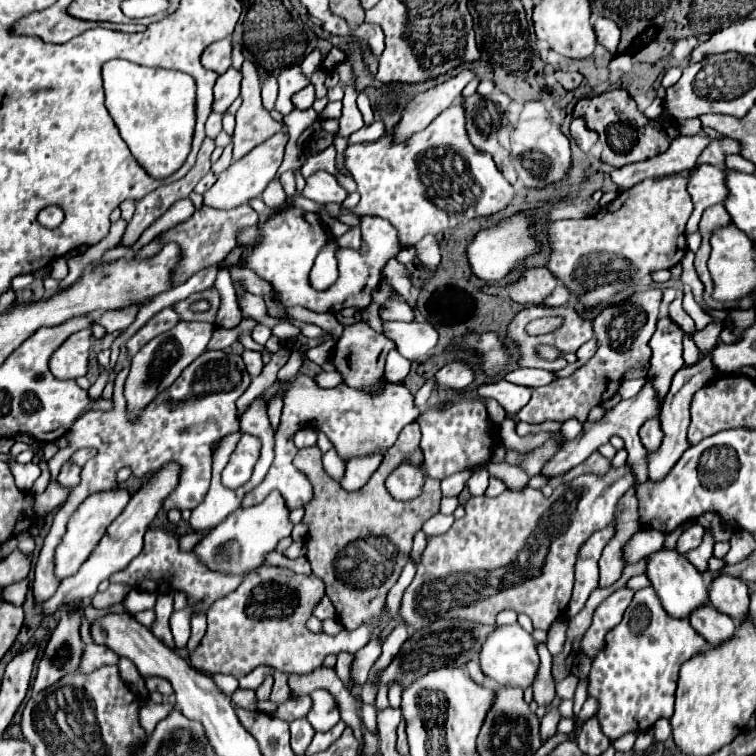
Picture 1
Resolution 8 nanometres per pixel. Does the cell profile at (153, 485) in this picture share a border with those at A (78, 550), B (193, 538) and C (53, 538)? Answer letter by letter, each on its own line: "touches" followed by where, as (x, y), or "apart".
A: touches (98, 541)
B: apart
C: touches (178, 481)

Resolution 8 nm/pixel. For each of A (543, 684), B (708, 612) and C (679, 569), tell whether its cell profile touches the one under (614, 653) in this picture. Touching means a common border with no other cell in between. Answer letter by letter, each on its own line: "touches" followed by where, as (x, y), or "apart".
A: apart
B: touches (697, 632)
C: touches (662, 606)

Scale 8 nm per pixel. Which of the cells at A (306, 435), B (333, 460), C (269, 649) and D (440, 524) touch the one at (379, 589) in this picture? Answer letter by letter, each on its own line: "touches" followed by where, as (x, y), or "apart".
A: touches (306, 447)
B: touches (326, 471)
C: touches (360, 626)
D: touches (428, 519)

